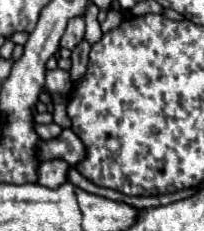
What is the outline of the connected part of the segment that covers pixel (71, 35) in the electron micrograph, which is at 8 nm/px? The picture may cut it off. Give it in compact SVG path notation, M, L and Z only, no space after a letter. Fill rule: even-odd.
M73 17L67 25L67 31L61 39L61 47L67 47L67 49L75 49L81 41L83 41L83 35L85 35L85 21L83 17Z

